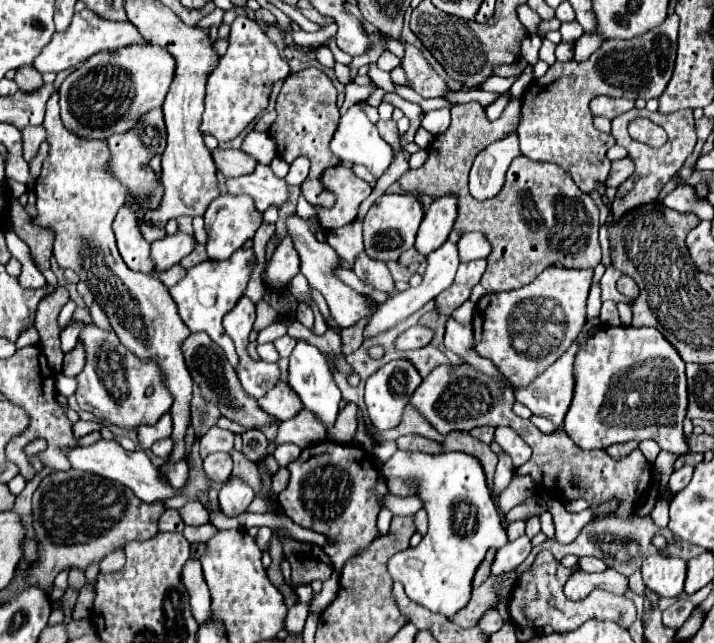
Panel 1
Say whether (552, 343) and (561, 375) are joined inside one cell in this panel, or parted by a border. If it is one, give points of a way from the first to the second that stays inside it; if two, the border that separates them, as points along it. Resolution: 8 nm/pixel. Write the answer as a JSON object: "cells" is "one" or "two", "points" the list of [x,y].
{"cells":"two","points":[[534,380],[538,379],[539,375],[542,375],[557,359],[560,359],[579,335]]}

